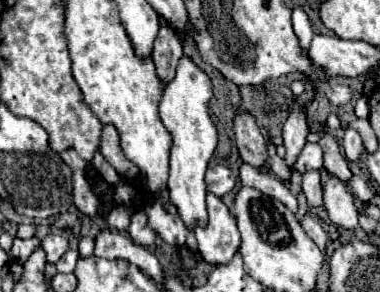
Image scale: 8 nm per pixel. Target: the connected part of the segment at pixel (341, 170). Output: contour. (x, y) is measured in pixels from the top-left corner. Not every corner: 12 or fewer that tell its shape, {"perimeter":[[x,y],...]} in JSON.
{"perimeter":[[321,124],[311,128],[323,132],[323,166],[341,182],[353,174],[349,162],[339,152],[337,140],[327,134]]}

